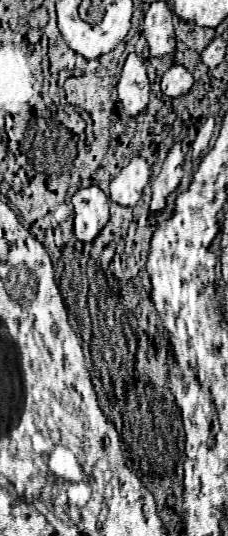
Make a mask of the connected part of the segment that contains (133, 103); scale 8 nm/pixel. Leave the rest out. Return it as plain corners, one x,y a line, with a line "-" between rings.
129,53
129,57
125,59
117,83
117,93
123,109
133,117
145,111
149,103
149,79
143,61
135,53

